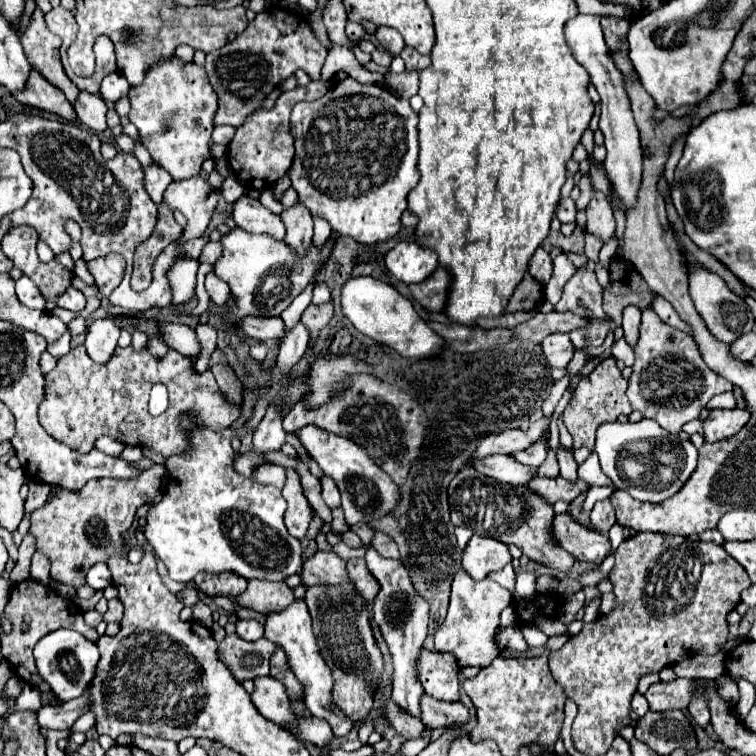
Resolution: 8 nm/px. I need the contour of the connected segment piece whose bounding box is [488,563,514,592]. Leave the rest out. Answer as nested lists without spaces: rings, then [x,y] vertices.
[[[506,564],[502,570],[498,570],[498,572],[490,572],[488,574],[488,578],[490,580],[496,580],[500,586],[504,586],[504,588],[508,588],[510,592],[514,590],[514,570],[512,570],[512,564]]]

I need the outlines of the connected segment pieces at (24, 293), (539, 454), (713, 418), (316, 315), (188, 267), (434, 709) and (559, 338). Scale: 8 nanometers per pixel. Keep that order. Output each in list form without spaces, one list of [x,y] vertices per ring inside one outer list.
[[[22,274],[20,280],[16,280],[16,298],[28,306],[28,308],[44,308],[44,298],[40,296],[40,290],[36,288],[36,284],[32,284],[32,280],[28,280],[28,276]]]
[[[538,440],[536,444],[532,444],[528,450],[516,452],[512,454],[516,460],[520,460],[520,464],[528,464],[532,468],[538,468],[544,460],[546,460],[546,442]]]
[[[712,410],[702,424],[704,440],[716,442],[734,436],[748,422],[748,410]]]
[[[332,302],[322,304],[322,306],[310,304],[310,306],[306,308],[306,312],[304,312],[304,316],[302,316],[302,322],[304,322],[304,326],[308,326],[312,340],[314,340],[314,338],[318,336],[318,332],[330,322],[332,314],[334,314],[334,304],[332,304]]]
[[[180,254],[172,268],[168,270],[168,280],[172,288],[172,306],[184,306],[194,298],[196,290],[196,272],[200,262]]]
[[[426,694],[420,700],[420,708],[422,722],[432,728],[462,728],[470,718],[470,712],[464,704],[438,702]]]
[[[552,334],[542,342],[542,352],[552,368],[566,368],[574,354],[574,346],[568,334]]]

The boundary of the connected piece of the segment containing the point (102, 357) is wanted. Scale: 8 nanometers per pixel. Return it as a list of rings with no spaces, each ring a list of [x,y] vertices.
[[[112,318],[96,320],[86,334],[88,356],[98,364],[108,362],[114,348],[118,346],[118,336],[120,336],[120,328],[114,324]]]

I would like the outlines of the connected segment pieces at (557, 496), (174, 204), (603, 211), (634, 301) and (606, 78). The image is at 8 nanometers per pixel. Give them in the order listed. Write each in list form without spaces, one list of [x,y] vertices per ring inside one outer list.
[[[562,476],[558,478],[532,478],[528,484],[534,492],[538,492],[540,496],[544,496],[550,504],[554,504],[556,500],[566,500],[572,502],[576,500],[580,494],[588,492],[590,484],[584,480],[576,480],[576,484],[568,484],[568,480],[564,480]]]
[[[202,176],[172,182],[168,186],[168,190],[164,192],[164,202],[172,210],[182,212],[188,220],[178,244],[204,236],[208,222],[218,206],[218,200],[220,200],[218,190],[212,188]]]
[[[592,186],[592,200],[586,208],[586,216],[588,216],[588,226],[586,226],[586,232],[602,238],[604,242],[608,242],[614,234],[614,214],[612,214],[612,208],[608,204],[608,198]]]
[[[612,258],[610,266],[610,284],[604,290],[604,312],[612,318],[614,326],[622,324],[622,312],[628,304],[646,310],[652,306],[656,292],[644,284],[644,278],[636,272],[632,264],[624,258]]]
[[[578,14],[576,18],[566,22],[564,32],[566,32],[566,40],[574,52],[574,58],[586,68],[586,72],[590,74],[590,82],[594,84],[594,88],[600,94],[600,130],[606,138],[604,146],[608,150],[608,156],[604,160],[608,178],[614,186],[614,192],[620,196],[622,204],[626,208],[632,208],[636,204],[636,196],[638,196],[638,188],[640,188],[640,180],[642,180],[644,156],[642,156],[642,148],[640,148],[638,128],[632,118],[630,100],[628,100],[624,84],[622,84],[622,74],[618,72],[618,68],[608,52],[608,46],[604,42],[600,16]]]

